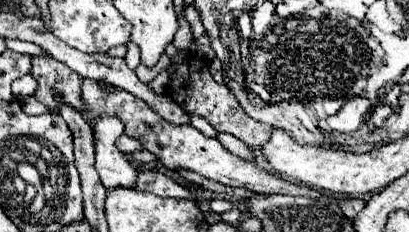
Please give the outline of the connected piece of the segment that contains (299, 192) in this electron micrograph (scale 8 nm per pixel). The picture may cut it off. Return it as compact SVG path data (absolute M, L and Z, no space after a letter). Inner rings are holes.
M84 78L80 100L84 104L82 116L88 124L94 124L104 114L120 118L124 124L124 134L130 138L138 138L142 144L142 150L152 152L156 156L156 160L162 162L168 170L192 170L204 178L216 180L224 186L242 186L242 188L262 192L262 194L290 194L290 196L308 196L308 198L320 196L320 192L316 192L316 190L310 190L306 186L298 186L288 180L266 174L262 168L254 166L252 162L230 154L226 148L222 148L222 144L216 138L204 136L190 124L176 126L176 124L160 118L142 98L136 98L134 94L120 90L118 86L110 86L110 90L106 90L96 80Z

